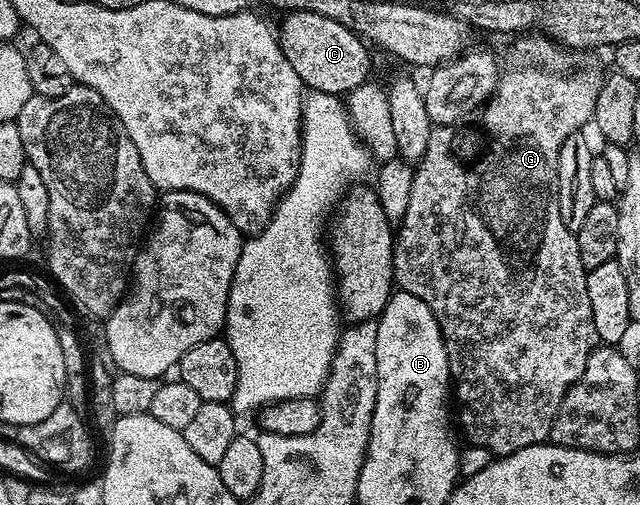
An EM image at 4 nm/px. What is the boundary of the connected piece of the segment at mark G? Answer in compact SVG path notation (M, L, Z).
M521 36L516 39L517 42L509 50L509 55L506 56L505 62L503 58L504 69L500 71L497 79L497 90L490 96L489 101L484 106L476 111L477 119L474 122L461 122L456 124L437 124L434 125L431 132L431 138L427 140L427 152L422 156L420 162L416 163L413 171L413 183L411 184L411 200L407 204L407 216L403 216L403 220L396 227L395 241L393 243L393 280L400 289L411 292L411 296L419 296L419 300L423 300L427 304L427 308L431 308L431 312L435 316L435 320L441 329L441 335L445 341L447 348L447 360L449 361L449 376L451 379L451 390L455 395L455 402L461 405L461 422L459 418L459 426L465 429L465 434L469 437L468 441L475 446L487 448L495 456L502 454L514 454L523 448L531 448L532 446L542 445L548 439L551 432L551 424L555 420L555 416L559 412L559 404L563 404L563 396L575 384L575 380L579 380L579 376L583 376L583 368L587 368L587 360L591 356L593 349L598 346L597 333L595 332L595 320L591 316L591 299L587 297L587 271L583 260L579 260L579 244L577 243L577 235L574 231L567 228L567 224L563 224L563 216L559 216L559 176L557 175L557 161L559 160L559 148L563 148L563 140L567 140L567 136L578 133L581 126L589 126L593 121L593 113L595 112L595 100L599 96L599 88L603 81L603 74L600 74L593 66L581 66L582 55L574 52L559 42L553 41L551 38L544 36Z

